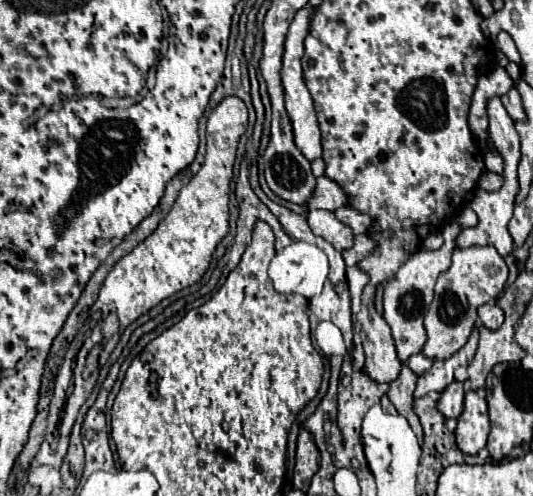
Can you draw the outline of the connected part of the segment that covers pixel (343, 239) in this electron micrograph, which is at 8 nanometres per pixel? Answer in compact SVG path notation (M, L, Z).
M310 210L308 214L308 226L314 234L322 236L326 242L330 242L338 252L350 250L354 246L354 232L348 224L340 222L334 212L330 210Z

